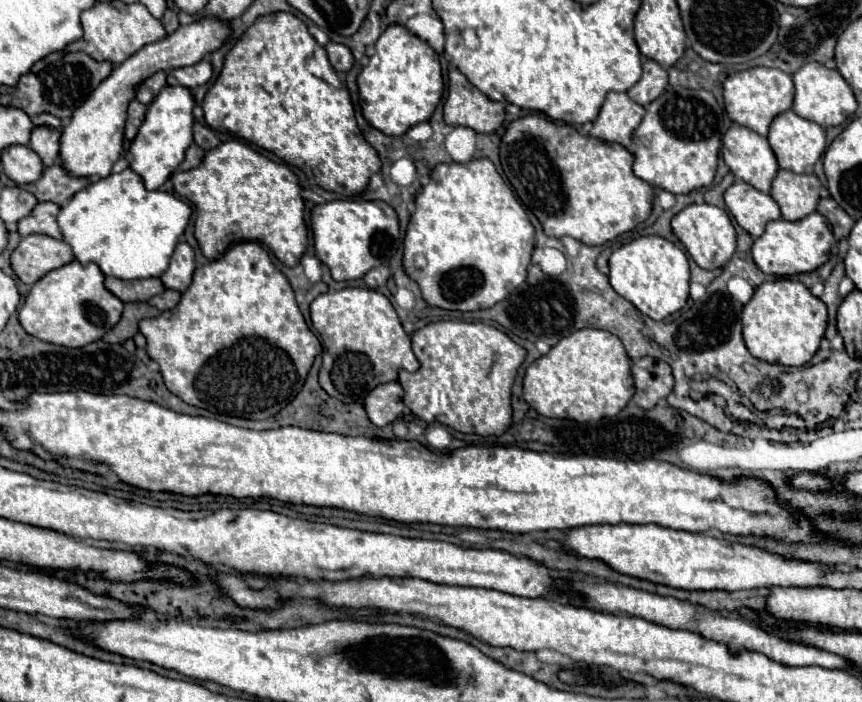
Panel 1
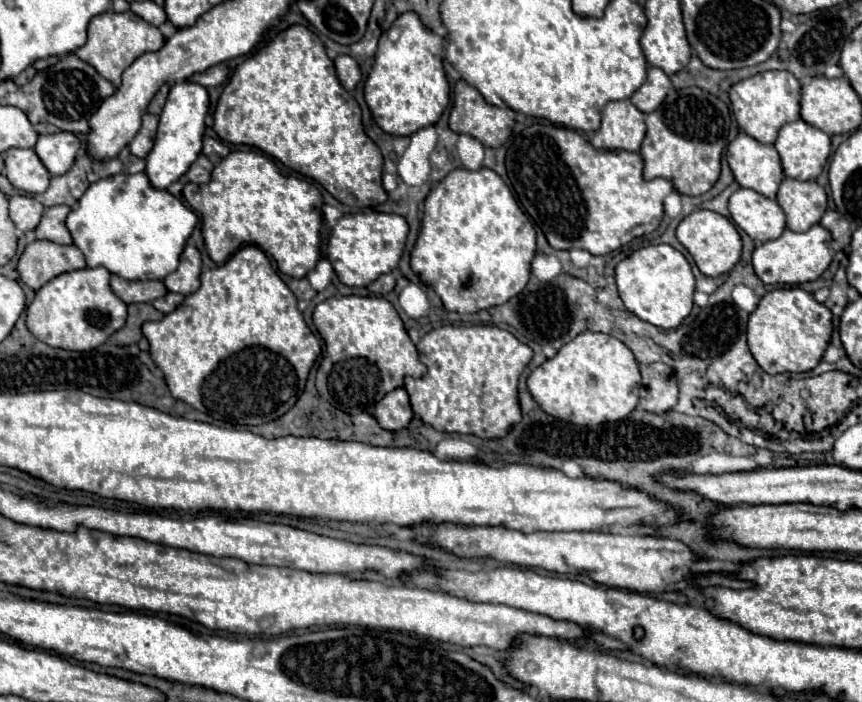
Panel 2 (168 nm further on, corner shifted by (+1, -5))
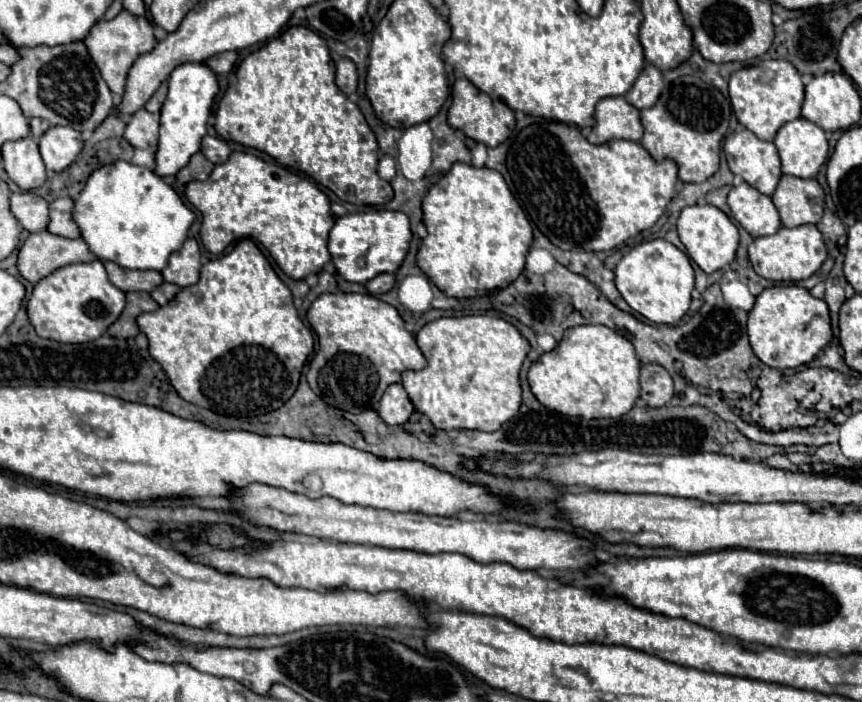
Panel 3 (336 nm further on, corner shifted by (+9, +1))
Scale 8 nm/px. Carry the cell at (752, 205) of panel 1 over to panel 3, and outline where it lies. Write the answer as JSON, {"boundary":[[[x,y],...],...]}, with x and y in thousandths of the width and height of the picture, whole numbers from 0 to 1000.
{"boundary":[[[861,259],[845,276],[845,293],[858,322],[875,339],[900,333],[907,325],[905,305],[893,279]]]}

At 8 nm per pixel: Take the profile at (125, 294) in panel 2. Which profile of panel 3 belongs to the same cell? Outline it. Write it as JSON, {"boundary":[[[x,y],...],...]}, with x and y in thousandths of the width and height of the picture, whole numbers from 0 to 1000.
{"boundary":[[[121,373],[121,379],[128,402],[132,402],[132,407],[137,407],[144,416],[151,416],[151,413],[174,416],[190,402],[188,390],[181,385],[146,385],[135,373]]]}

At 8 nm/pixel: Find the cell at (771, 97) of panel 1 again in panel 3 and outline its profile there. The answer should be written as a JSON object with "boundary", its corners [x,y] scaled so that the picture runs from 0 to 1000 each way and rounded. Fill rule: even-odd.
{"boundary":[[[891,85],[891,95],[889,88],[878,95],[883,105],[879,97],[861,97],[847,108],[847,142],[854,168],[863,182],[875,188],[882,199],[898,199],[907,177],[928,165],[933,145],[933,120],[928,103],[914,85]],[[892,97],[900,103],[900,108]]]}

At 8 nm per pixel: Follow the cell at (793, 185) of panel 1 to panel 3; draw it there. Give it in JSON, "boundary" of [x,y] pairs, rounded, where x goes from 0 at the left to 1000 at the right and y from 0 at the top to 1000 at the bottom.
{"boundary":[[[907,251],[896,288],[905,302],[910,322],[921,325],[930,319],[949,319],[956,308],[956,271],[947,256],[923,251]]]}

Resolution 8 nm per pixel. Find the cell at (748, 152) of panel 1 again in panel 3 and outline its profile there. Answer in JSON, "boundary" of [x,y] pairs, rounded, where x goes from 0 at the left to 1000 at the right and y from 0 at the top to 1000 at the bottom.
{"boundary":[[[858,185],[842,197],[840,219],[849,248],[858,251],[884,276],[896,279],[907,251],[903,214],[896,202],[877,197],[870,185]]]}

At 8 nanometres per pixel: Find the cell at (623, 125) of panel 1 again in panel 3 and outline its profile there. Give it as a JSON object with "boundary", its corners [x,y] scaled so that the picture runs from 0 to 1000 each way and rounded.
{"boundary":[[[722,137],[698,140],[691,148],[691,179],[687,182],[682,202],[684,205],[703,205],[712,197],[724,199],[745,199],[745,174],[742,157],[731,151]]]}

